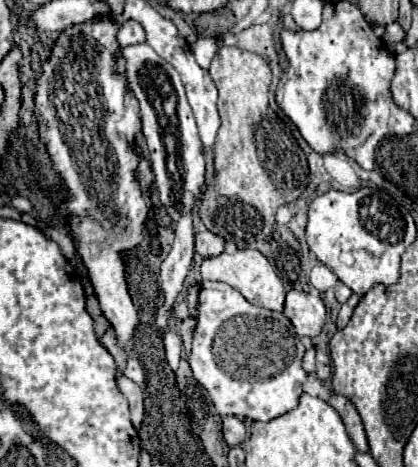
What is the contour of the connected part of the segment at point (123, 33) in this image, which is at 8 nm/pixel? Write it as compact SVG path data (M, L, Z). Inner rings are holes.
M125 21L117 33L117 39L119 39L121 47L145 43L145 29L141 29L141 25L137 21Z

